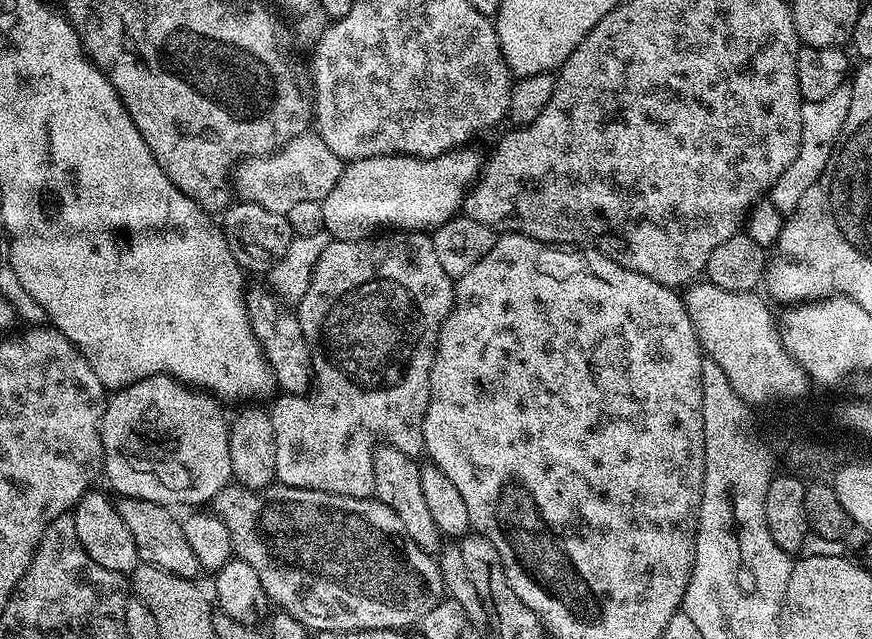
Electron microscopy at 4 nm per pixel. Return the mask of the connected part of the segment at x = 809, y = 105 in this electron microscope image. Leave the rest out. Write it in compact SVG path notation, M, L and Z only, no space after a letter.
M845 82L838 86L838 90L832 91L828 97L822 98L822 102L810 102L809 100L801 103L802 110L802 142L798 146L798 158L786 166L786 174L774 182L770 199L772 205L779 212L790 214L802 202L802 194L814 186L814 182L826 170L826 162L830 162L830 154L838 134L842 130L842 122L846 122L846 114L850 110L850 98L852 97L851 83Z

